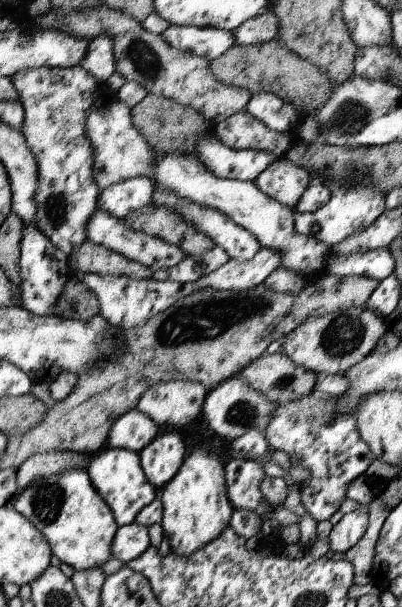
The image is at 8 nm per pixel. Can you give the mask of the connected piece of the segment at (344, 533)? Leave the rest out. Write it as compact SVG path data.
M366 504L360 510L344 515L329 534L331 555L340 557L354 547L366 533L368 524L369 508Z

